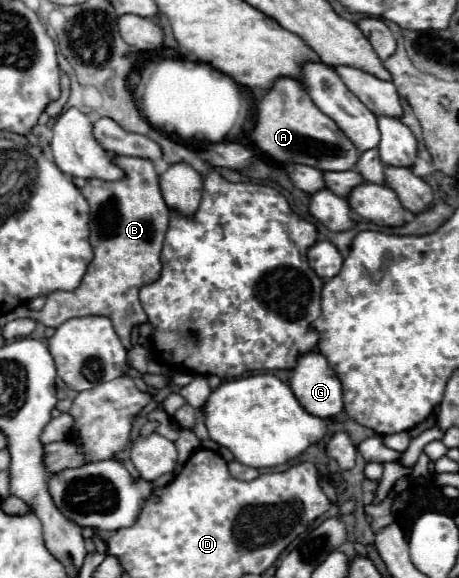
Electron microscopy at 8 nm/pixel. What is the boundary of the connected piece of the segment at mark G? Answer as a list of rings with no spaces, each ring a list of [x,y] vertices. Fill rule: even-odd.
[[[321,353],[299,355],[291,375],[291,389],[301,407],[321,419],[331,419],[343,411],[341,381]]]

